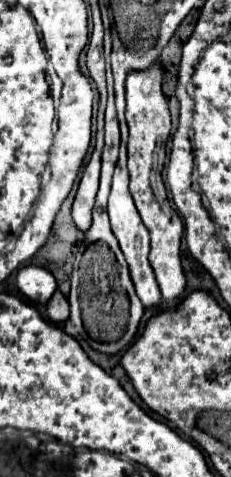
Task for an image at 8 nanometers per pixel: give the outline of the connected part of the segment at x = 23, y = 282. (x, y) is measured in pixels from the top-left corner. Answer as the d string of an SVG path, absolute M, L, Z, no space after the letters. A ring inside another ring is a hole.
M29 265L29 267L19 269L19 273L17 273L17 287L29 301L43 305L55 293L57 283L55 283L55 277L47 269Z

